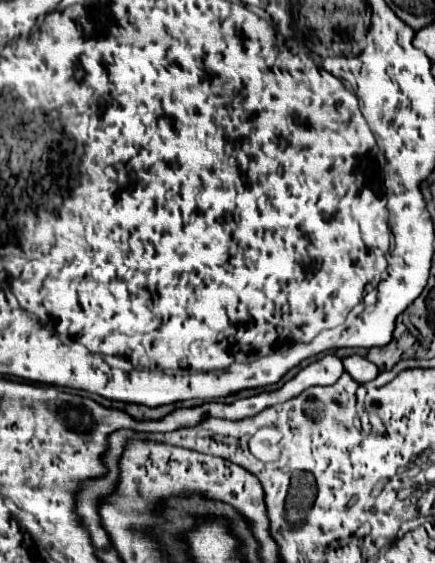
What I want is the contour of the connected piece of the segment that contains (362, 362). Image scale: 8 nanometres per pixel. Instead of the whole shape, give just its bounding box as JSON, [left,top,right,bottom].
[342,354,378,384]

